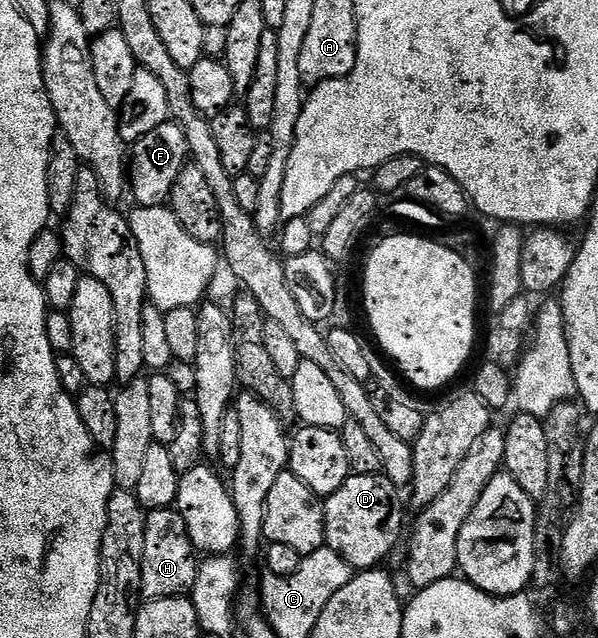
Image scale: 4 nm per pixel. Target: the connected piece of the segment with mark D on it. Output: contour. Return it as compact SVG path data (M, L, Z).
M384 473L354 474L334 494L324 499L325 546L339 552L354 571L372 570L397 546L405 526L405 510L401 507L399 487Z

